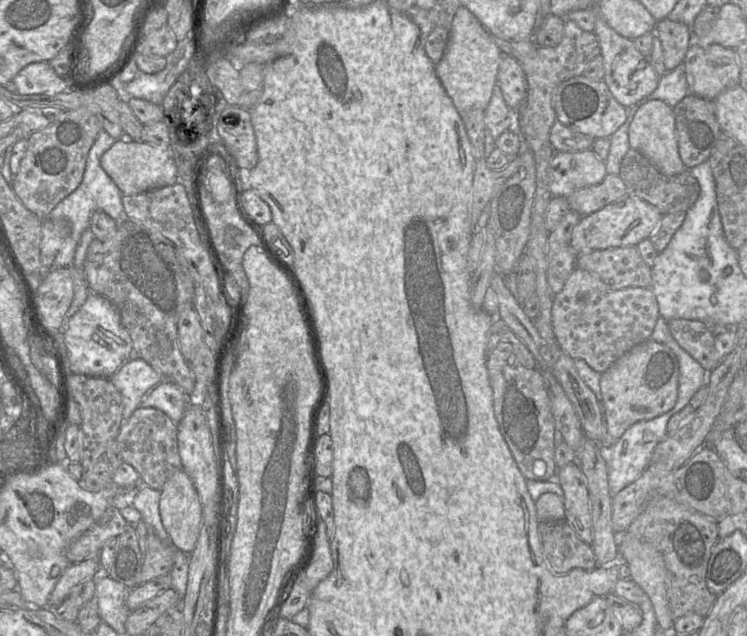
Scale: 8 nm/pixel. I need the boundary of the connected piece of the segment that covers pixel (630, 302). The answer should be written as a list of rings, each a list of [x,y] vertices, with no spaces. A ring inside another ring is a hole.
[[[576,267],[563,288],[553,296],[551,325],[561,351],[603,373],[634,346],[651,340],[661,318],[650,288],[612,289],[594,274]]]

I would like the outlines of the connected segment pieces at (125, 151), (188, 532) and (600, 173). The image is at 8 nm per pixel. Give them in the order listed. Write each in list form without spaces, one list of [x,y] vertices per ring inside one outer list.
[[[121,136],[100,158],[101,167],[123,195],[138,194],[178,182],[178,168],[171,153],[158,144]]]
[[[182,468],[173,473],[160,492],[159,513],[171,545],[190,553],[202,522],[202,506],[194,484]]]
[[[592,150],[558,151],[548,167],[548,190],[552,196],[569,197],[584,187],[597,185],[608,175],[605,160]]]

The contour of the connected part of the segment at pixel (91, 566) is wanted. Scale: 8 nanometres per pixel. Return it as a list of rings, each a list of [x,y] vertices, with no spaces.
[[[98,555],[78,563],[71,563],[55,584],[48,605],[59,604],[74,586],[82,581],[93,579],[100,567]]]

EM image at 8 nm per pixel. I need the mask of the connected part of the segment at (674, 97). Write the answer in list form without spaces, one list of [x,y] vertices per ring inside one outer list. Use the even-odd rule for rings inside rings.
[[[680,65],[676,69],[672,69],[660,76],[657,88],[646,100],[660,100],[673,108],[689,94],[683,66]]]

